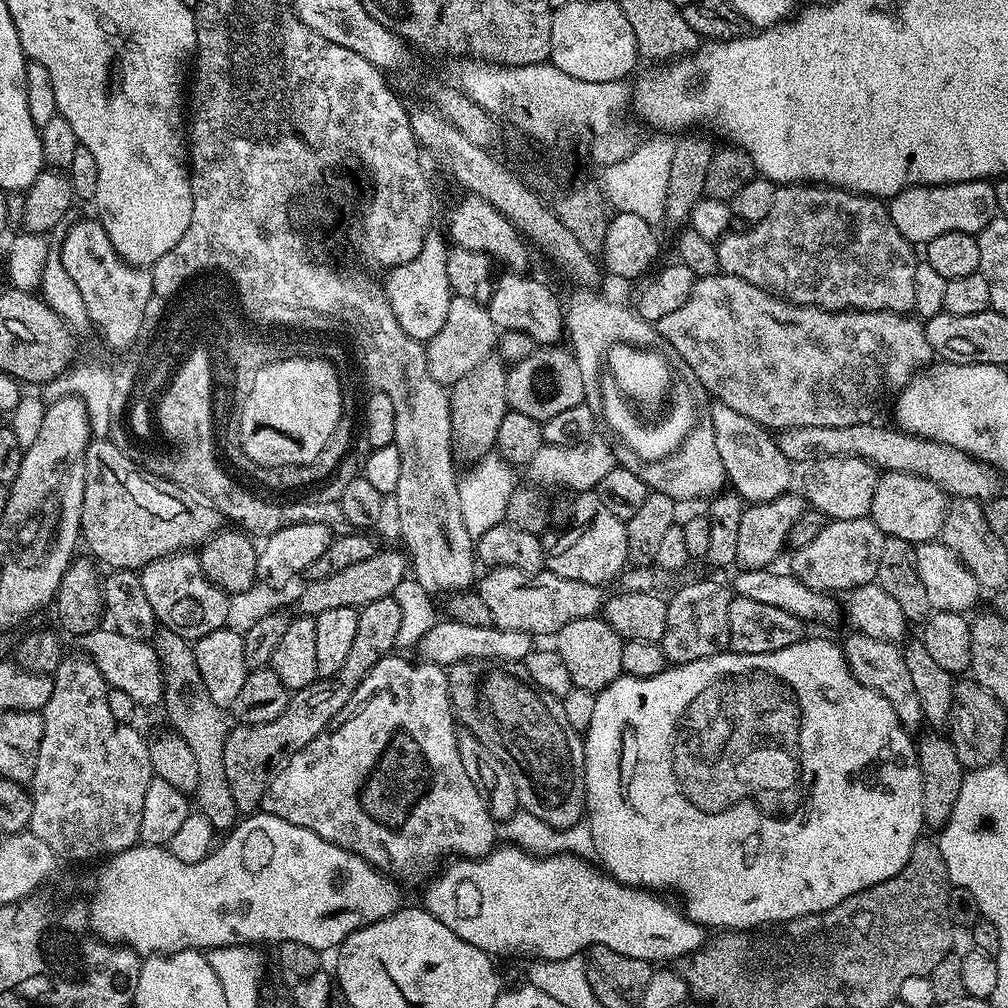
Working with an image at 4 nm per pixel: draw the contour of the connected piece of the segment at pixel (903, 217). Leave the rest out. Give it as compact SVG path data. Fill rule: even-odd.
M971 180L957 184L918 184L915 188L905 188L897 196L891 197L888 213L894 226L898 228L898 234L902 234L902 238L909 240L913 246L927 246L934 238L951 232L965 232L976 236L998 215L996 186L987 180Z

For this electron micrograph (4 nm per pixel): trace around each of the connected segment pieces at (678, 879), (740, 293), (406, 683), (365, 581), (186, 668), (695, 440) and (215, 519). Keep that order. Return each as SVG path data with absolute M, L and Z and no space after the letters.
M805 639L796 643L794 666L792 666L786 650L774 650L770 654L742 654L741 652L725 650L719 652L716 656L702 658L698 662L669 666L664 669L662 674L654 674L654 678L634 678L622 674L614 682L610 682L610 686L606 686L596 693L594 715L590 720L587 732L583 733L584 803L586 805L586 819L590 830L594 834L595 859L602 865L603 871L614 877L619 884L629 884L635 888L647 888L649 890L663 890L665 893L677 892L684 899L682 907L689 918L705 929L756 930L761 926L776 926L783 921L793 920L799 916L830 910L834 906L838 906L838 902L842 902L878 882L886 882L886 878L894 878L894 874L898 874L898 870L902 870L908 865L910 850L914 850L914 842L921 839L923 832L920 831L925 831L926 828L924 815L922 814L922 774L916 757L916 744L914 740L908 737L911 735L902 726L902 722L898 722L898 714L894 714L890 702L886 702L886 698L882 698L882 694L862 686L852 677L852 671L848 668L848 663L839 643L834 645L808 643Z
M717 274L715 276L702 276L690 290L690 296L678 310L666 314L666 318L655 321L656 329L682 354L686 366L698 374L698 382L702 382L704 392L713 401L730 406L730 410L738 410L738 414L746 414L754 422L769 430L783 430L786 428L806 428L808 426L858 426L870 424L877 419L876 408L887 402L888 396L895 398L911 382L912 377L933 359L934 353L930 342L926 342L923 323L915 315L901 314L899 312L828 312L824 308L811 308L805 304L791 304L790 301L778 296L772 296L758 286L750 286L742 278L734 278Z
M399 654L382 657L378 666L374 666L374 670L370 670L370 674L366 674L366 678L360 683L358 690L354 690L350 702L346 702L346 706L342 706L342 710L338 710L334 721L335 727L331 731L324 732L318 738L314 738L314 742L310 742L310 746L298 750L298 754L294 754L294 758L290 758L290 762L286 762L283 770L270 782L260 803L260 808L263 811L274 814L278 818L286 818L286 822L294 822L294 826L314 830L314 834L318 834L318 838L326 838L330 842L334 842L334 846L342 846L342 850L350 850L354 854L358 854L363 860L370 862L375 868L379 868L381 872L405 885L407 885L406 883L416 884L420 879L423 881L425 879L424 872L431 873L445 858L477 860L480 856L488 855L498 844L497 821L492 819L483 793L470 780L465 767L462 766L456 736L458 731L457 713L452 707L448 689L448 673L439 664L419 663L411 664L410 661L403 660Z
M378 550L370 558L365 558L363 562L354 562L326 578L309 579L308 585L301 590L300 597L296 600L297 606L300 607L299 615L314 618L338 606L350 606L359 610L370 602L378 602L378 598L393 595L398 582L402 582L410 572L409 557L403 551L401 552Z
M162 626L157 629L156 634L152 637L150 643L152 645L152 649L154 649L155 652L158 654L160 672L164 676L164 694L162 697L162 709L164 708L165 714L168 715L169 722L172 723L169 724L171 731L179 734L182 739L186 741L186 746L190 746L190 751L194 753L194 759L196 760L196 763L198 765L198 786L196 787L194 793L195 807L206 818L210 818L210 822L217 830L231 829L233 825L237 823L238 813L236 807L234 806L234 794L230 794L230 782L226 782L226 758L224 757L224 751L226 750L226 738L228 737L228 733L230 731L229 717L226 715L225 709L219 708L219 706L216 705L216 703L214 702L214 698L210 698L210 690L206 690L206 682L202 682L202 674L198 674L198 662L196 661L195 647L193 647L193 645L188 641L186 637L174 634L173 631L169 630L169 628L165 628Z
M696 420L684 441L669 456L660 460L645 462L634 450L621 442L612 444L612 453L617 465L630 470L630 474L638 474L638 478L642 478L642 482L646 482L649 490L666 494L671 500L677 502L696 500L699 496L712 498L723 493L726 488L728 475L722 466L722 458L718 458L718 448L714 446L712 422Z
M91 439L84 452L84 489L82 490L82 514L80 515L80 535L82 544L89 548L98 559L112 570L145 568L163 556L173 552L192 550L205 544L212 535L220 531L222 517L210 506L196 502L188 504L188 500L180 500L180 496L168 496L164 488L156 492L152 484L144 484L140 476L136 476L136 468L132 468L132 456L120 460L124 450L119 443L109 439Z

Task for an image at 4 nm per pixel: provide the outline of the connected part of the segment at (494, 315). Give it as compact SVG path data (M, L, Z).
M513 272L503 273L498 283L493 287L492 297L486 305L494 326L500 332L521 331L528 334L536 346L556 346L565 339L564 311L562 300L555 296L540 280L535 280L532 274Z

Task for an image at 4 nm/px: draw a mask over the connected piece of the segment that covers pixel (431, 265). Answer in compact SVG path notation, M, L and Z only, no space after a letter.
M430 234L424 245L410 262L387 269L385 280L382 280L384 296L394 310L394 318L402 325L402 330L410 338L427 342L442 330L444 310L446 307L446 285L444 282L444 257L448 255L449 245L443 235Z

